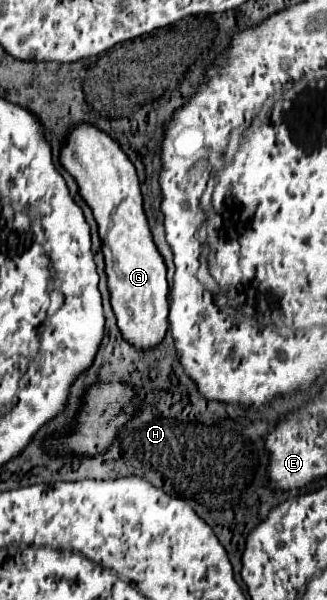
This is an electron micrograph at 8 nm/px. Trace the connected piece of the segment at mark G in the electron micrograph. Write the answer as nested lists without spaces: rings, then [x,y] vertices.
[[[77,126],[77,130],[69,134],[69,140],[61,150],[61,164],[75,178],[81,198],[93,210],[99,226],[111,308],[121,336],[137,350],[151,352],[167,334],[169,284],[165,278],[167,268],[163,256],[159,254],[147,226],[135,166],[117,142],[107,134],[101,134],[101,130],[93,130],[93,126]]]

